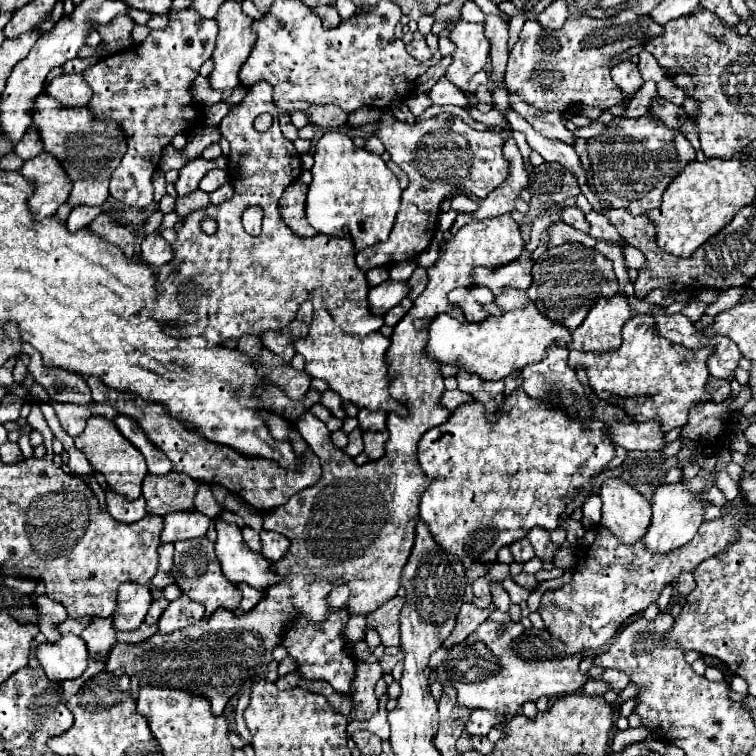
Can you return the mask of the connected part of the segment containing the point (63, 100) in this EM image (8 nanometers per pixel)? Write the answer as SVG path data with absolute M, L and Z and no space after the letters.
M62 74L50 82L46 94L62 106L86 106L92 98L92 88L84 82L82 74Z

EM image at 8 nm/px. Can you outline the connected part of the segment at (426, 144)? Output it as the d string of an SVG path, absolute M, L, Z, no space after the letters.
M384 110L376 124L378 130L374 136L384 142L386 152L408 174L410 182L402 192L402 204L396 214L390 238L356 254L356 266L362 272L390 266L402 260L414 260L418 254L422 254L432 244L438 226L440 202L454 188L468 184L472 192L492 192L508 176L508 162L502 156L504 140L498 136L498 132L472 130L458 116L438 114L430 120L406 124L396 120L392 112Z

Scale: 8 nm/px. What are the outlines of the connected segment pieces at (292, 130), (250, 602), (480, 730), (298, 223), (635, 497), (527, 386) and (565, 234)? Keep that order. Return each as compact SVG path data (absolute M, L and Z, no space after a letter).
M284 112L284 114L280 114L280 128L282 128L282 134L288 138L288 140L296 140L298 138L298 128L290 122L290 114L288 112Z
M238 584L238 588L242 590L242 602L240 602L240 606L234 610L234 614L236 616L240 616L240 614L244 614L244 612L248 612L248 610L252 610L258 602L260 602L260 598L264 596L260 590L254 590L252 586L248 586L248 584Z
M472 710L468 722L466 722L466 732L468 734L488 734L490 728L500 724L500 714L494 714L490 710Z
M300 180L292 182L282 198L280 198L280 218L282 222L298 236L316 236L318 232L308 224L304 222L304 202L306 202L306 192L308 192L308 186Z
M610 478L600 488L600 526L610 530L620 542L638 542L650 524L650 502L622 478Z
M550 346L546 350L546 358L544 360L524 366L524 370L520 372L522 388L530 398L536 398L536 400L546 402L550 406L556 406L556 408L564 410L568 416L572 416L576 422L580 422L582 426L590 426L594 406L592 406L590 398L586 396L584 384L576 378L576 372L568 368L566 360L568 360L568 350L558 348L558 346Z
M562 220L550 224L546 232L548 232L548 236L550 236L548 248L560 246L560 244L564 244L564 242L580 242L580 244L584 244L584 246L594 246L594 244L596 244L596 240L594 240L590 234L584 234L584 232L580 232L580 230L572 228L572 226L568 226L568 224L562 222Z

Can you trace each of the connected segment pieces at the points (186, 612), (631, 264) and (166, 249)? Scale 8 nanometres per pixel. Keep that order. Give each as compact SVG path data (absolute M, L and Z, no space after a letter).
M180 596L178 600L170 602L170 606L160 616L158 632L174 632L178 628L198 622L202 616L204 616L204 606L200 606L198 602L192 602L190 598Z
M632 246L624 250L624 260L626 260L628 268L634 268L634 270L642 270L644 262L646 262L644 254L638 248L632 248Z
M146 236L140 248L140 260L152 268L160 268L164 262L168 262L172 258L172 250L170 244L162 238L162 236Z

